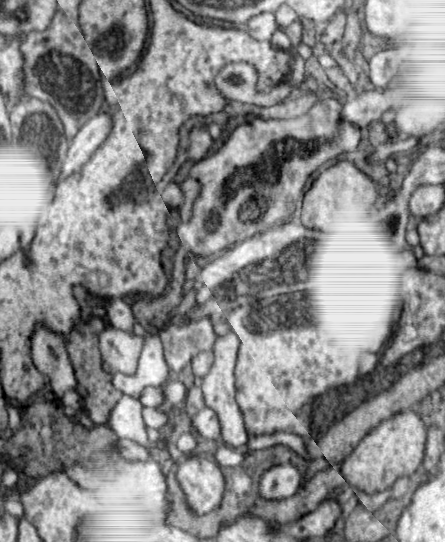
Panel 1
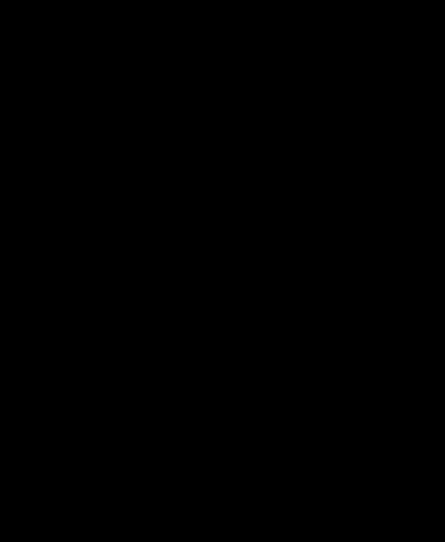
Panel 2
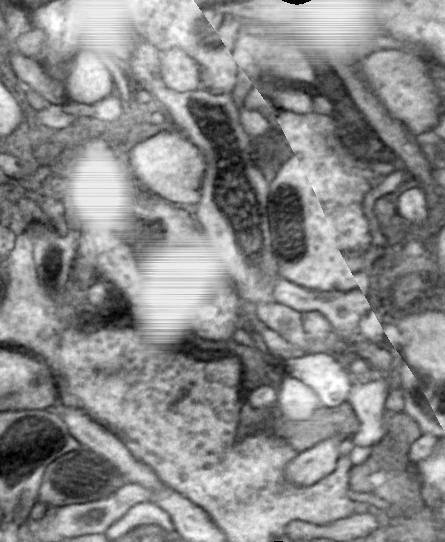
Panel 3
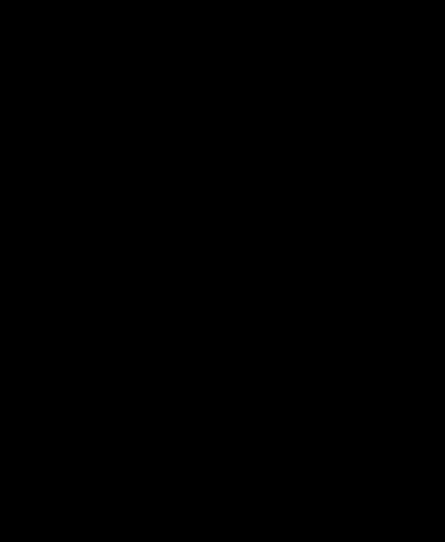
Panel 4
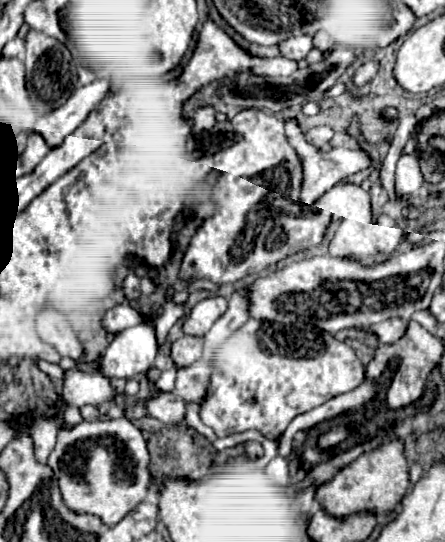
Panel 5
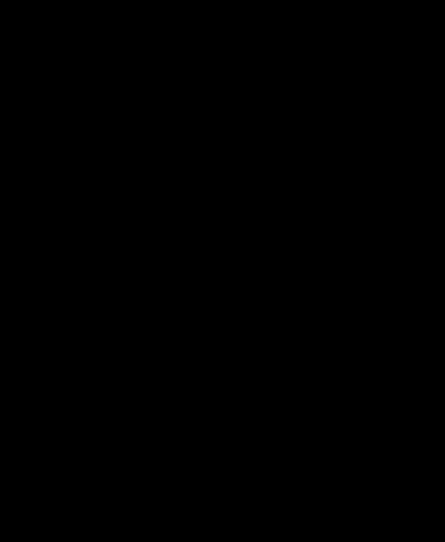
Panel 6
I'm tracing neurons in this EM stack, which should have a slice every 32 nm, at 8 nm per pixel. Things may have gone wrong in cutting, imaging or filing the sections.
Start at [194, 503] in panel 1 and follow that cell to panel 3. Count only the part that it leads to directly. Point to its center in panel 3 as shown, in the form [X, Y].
[408, 288]

